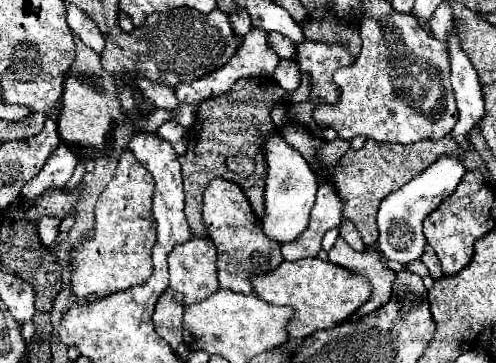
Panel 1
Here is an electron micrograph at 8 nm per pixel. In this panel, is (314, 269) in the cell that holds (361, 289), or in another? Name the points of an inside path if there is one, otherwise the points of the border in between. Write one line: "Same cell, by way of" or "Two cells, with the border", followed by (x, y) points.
Same cell, by way of (349, 283), (328, 291)

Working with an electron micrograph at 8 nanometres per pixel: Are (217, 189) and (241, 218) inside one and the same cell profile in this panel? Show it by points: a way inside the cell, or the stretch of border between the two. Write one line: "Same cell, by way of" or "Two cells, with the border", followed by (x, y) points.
Same cell, by way of (229, 204)

